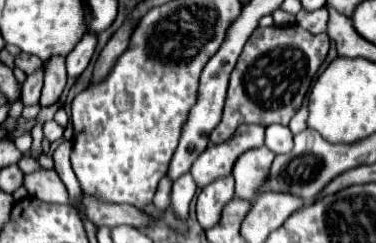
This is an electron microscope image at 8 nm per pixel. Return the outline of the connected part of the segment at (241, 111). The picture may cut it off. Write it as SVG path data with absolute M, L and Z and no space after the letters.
M301 25L257 27L231 73L223 119L213 129L211 143L227 141L243 123L259 123L265 127L273 123L287 125L301 107L311 87L311 79L315 79L327 53L329 37L311 35Z

